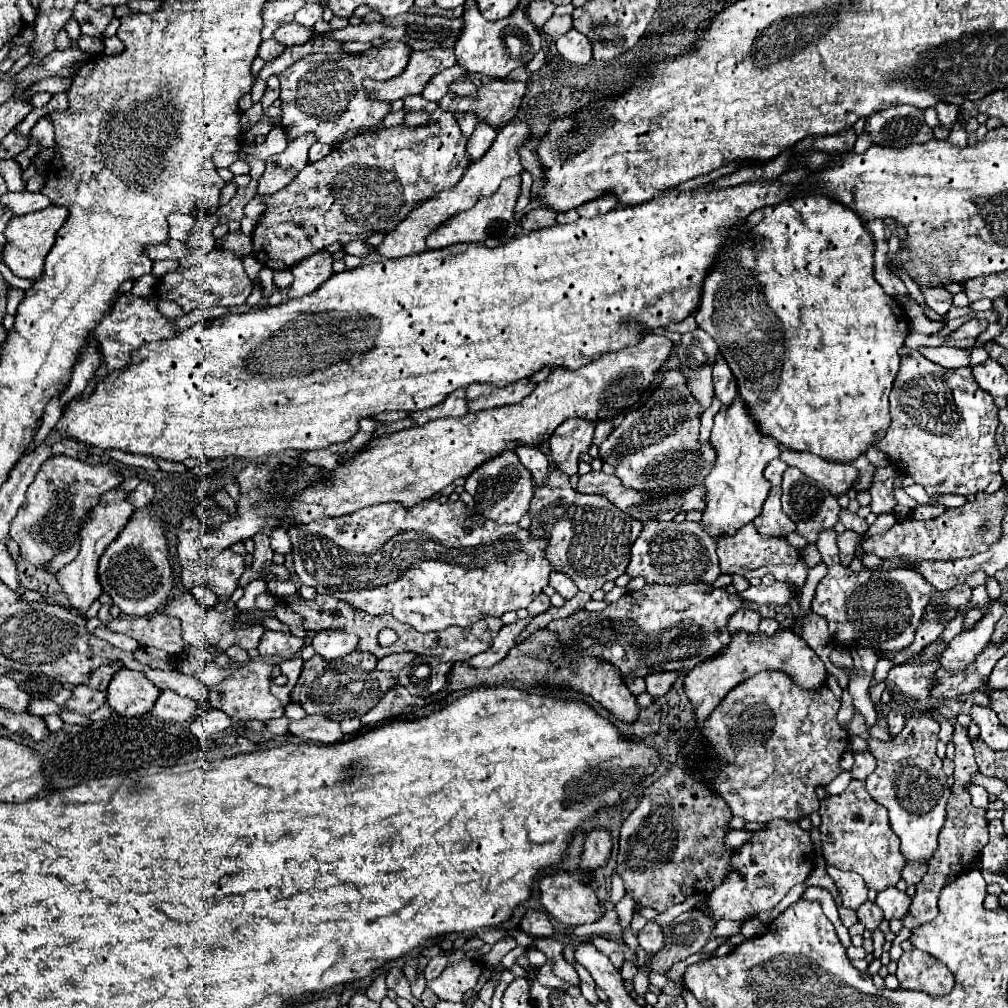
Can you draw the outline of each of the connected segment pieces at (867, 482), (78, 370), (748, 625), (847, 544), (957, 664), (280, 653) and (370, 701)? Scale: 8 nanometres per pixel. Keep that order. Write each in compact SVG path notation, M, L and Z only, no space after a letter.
M858 456L858 458L852 460L850 464L858 468L858 482L854 484L854 489L856 492L867 491L872 483L872 472L874 472L874 466L866 460L866 456Z
M90 338L88 346L82 350L84 356L80 356L80 362L74 366L72 378L68 388L60 394L60 408L66 408L66 402L74 400L76 396L82 394L82 390L86 388L86 382L98 372L100 368L100 356L98 356L98 344L94 342L94 338Z
M742 608L738 614L730 616L730 622L728 622L728 630L734 634L738 630L746 630L750 634L758 632L758 624L760 624L760 616L758 616L758 610L750 610L750 608Z
M842 532L838 536L838 546L840 546L840 558L842 558L842 566L850 566L850 562L856 556L856 544L864 538L864 534L858 532Z
M1000 598L990 602L990 610L982 616L980 622L974 624L970 630L962 630L948 646L948 650L940 656L940 668L944 668L948 674L954 674L958 670L966 670L974 662L974 658L986 648L990 642L990 636L994 632L996 622L1002 618L1002 612L1006 612L1006 606L1002 606Z
M266 632L260 638L258 652L262 658L278 658L278 660L288 660L296 656L296 652L304 646L302 638L292 636L290 632Z
M358 650L330 662L326 662L320 654L314 654L308 662L304 662L300 682L292 690L292 700L300 702L306 714L324 714L336 722L344 718L360 718L378 704L390 686L396 684L392 674L376 670L376 662L378 658L374 654Z

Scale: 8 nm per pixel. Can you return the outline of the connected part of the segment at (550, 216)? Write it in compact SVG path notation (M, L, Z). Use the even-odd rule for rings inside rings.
M534 208L530 212L526 212L520 220L524 230L538 230L538 228L546 228L546 226L554 226L556 224L556 212L552 208Z

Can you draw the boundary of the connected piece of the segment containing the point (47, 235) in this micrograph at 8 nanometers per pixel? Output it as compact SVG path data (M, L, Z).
M48 206L44 210L38 210L38 212L30 212L30 214L24 214L24 216L12 216L6 230L4 230L4 236L6 236L6 248L4 248L4 262L6 266L20 278L26 278L26 280L38 280L42 278L42 266L44 266L44 258L46 254L50 252L50 248L54 246L54 238L56 238L56 232L62 228L62 224L66 222L66 216L70 212L66 208L60 208L60 206Z

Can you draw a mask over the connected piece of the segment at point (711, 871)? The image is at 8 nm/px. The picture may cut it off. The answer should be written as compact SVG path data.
M672 766L660 780L644 790L638 808L622 824L616 872L624 880L626 894L630 894L638 906L650 906L660 914L674 904L682 904L694 894L706 894L714 890L714 886L726 878L726 870L730 870L730 858L734 856L734 850L724 846L732 818L730 806L726 806L726 800L722 800L720 794L716 794L706 782L690 776L682 766Z

